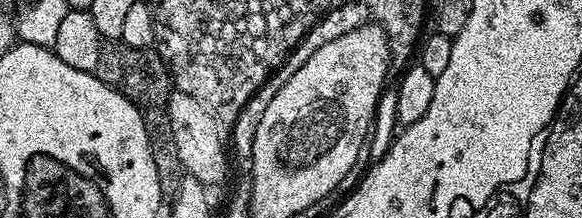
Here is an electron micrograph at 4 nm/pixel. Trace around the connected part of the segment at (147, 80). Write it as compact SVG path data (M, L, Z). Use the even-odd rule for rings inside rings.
M106 41L100 49L100 61L96 61L93 74L97 75L101 83L123 95L138 110L144 121L144 133L148 133L148 150L152 153L152 165L156 165L156 177L160 181L162 194L166 197L176 196L184 172L168 113L172 90L169 67L158 56L157 50L149 47L132 49L132 45L121 41Z

